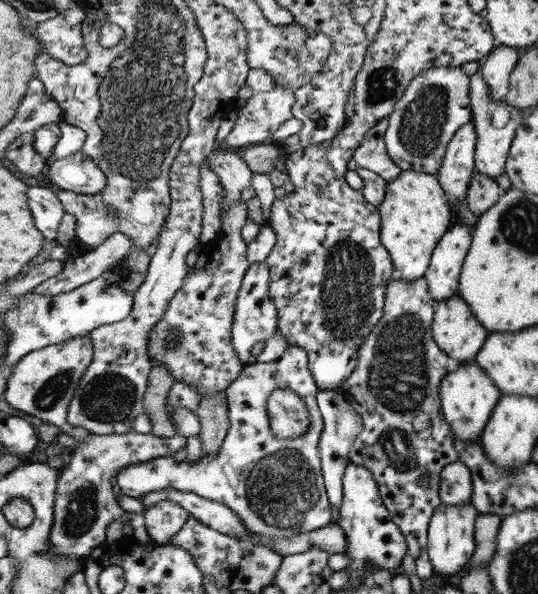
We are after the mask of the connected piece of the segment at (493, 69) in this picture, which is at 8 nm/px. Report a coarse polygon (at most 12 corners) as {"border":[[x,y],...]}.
{"border":[[500,44],[480,61],[492,101],[503,101],[522,50]]}

